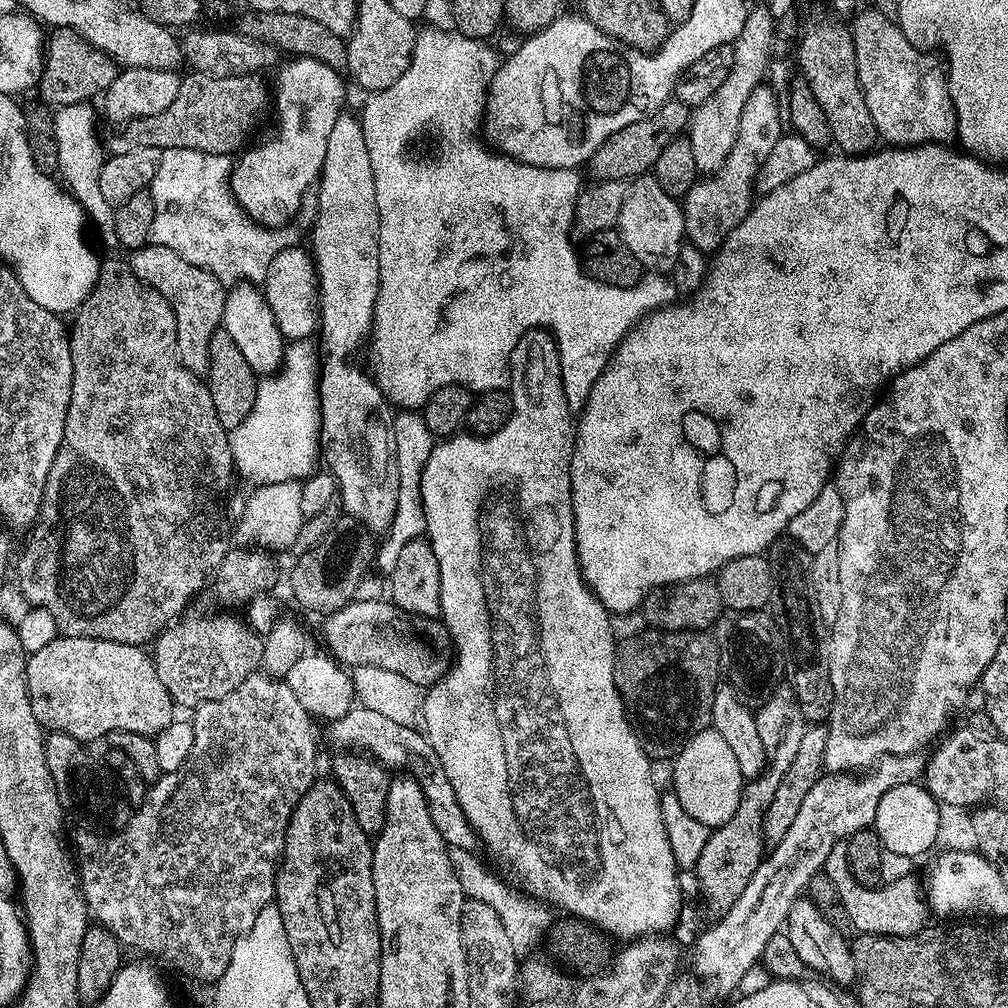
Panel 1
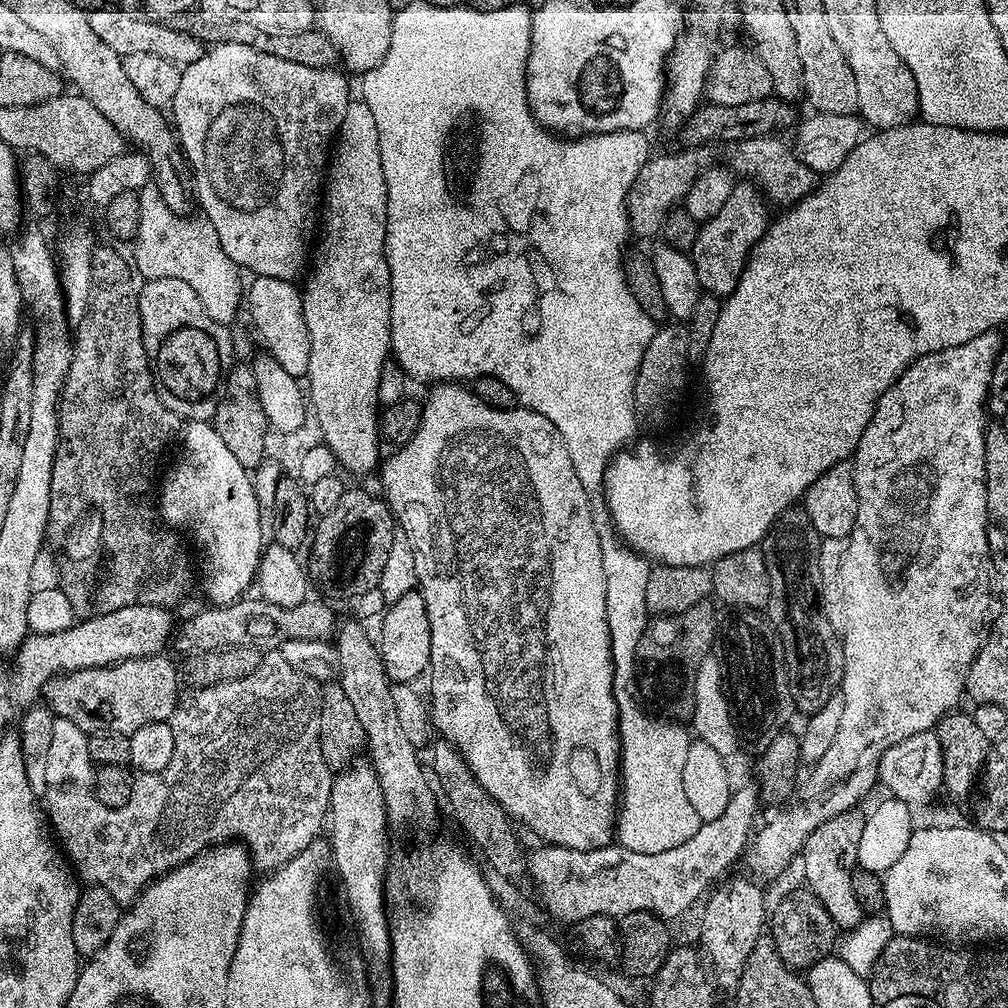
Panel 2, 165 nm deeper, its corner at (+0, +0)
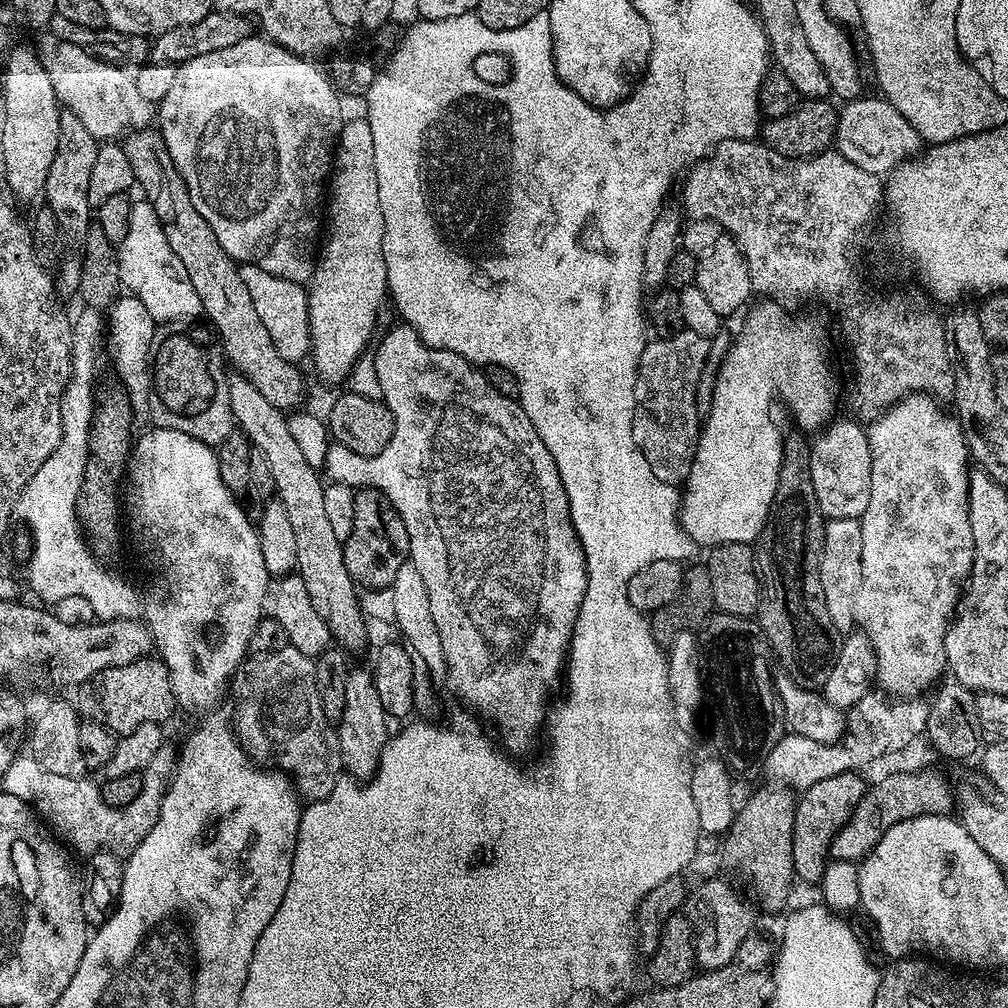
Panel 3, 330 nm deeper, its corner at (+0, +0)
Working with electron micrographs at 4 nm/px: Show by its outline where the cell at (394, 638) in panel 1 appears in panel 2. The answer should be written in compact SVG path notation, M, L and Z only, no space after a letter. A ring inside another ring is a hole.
M254 596L243 597L231 604L208 606L201 616L192 616L174 632L174 648L180 652L216 654L230 648L254 648L256 651L277 651L290 640L328 640L338 628L338 619L331 608L309 598L292 608L275 606Z

